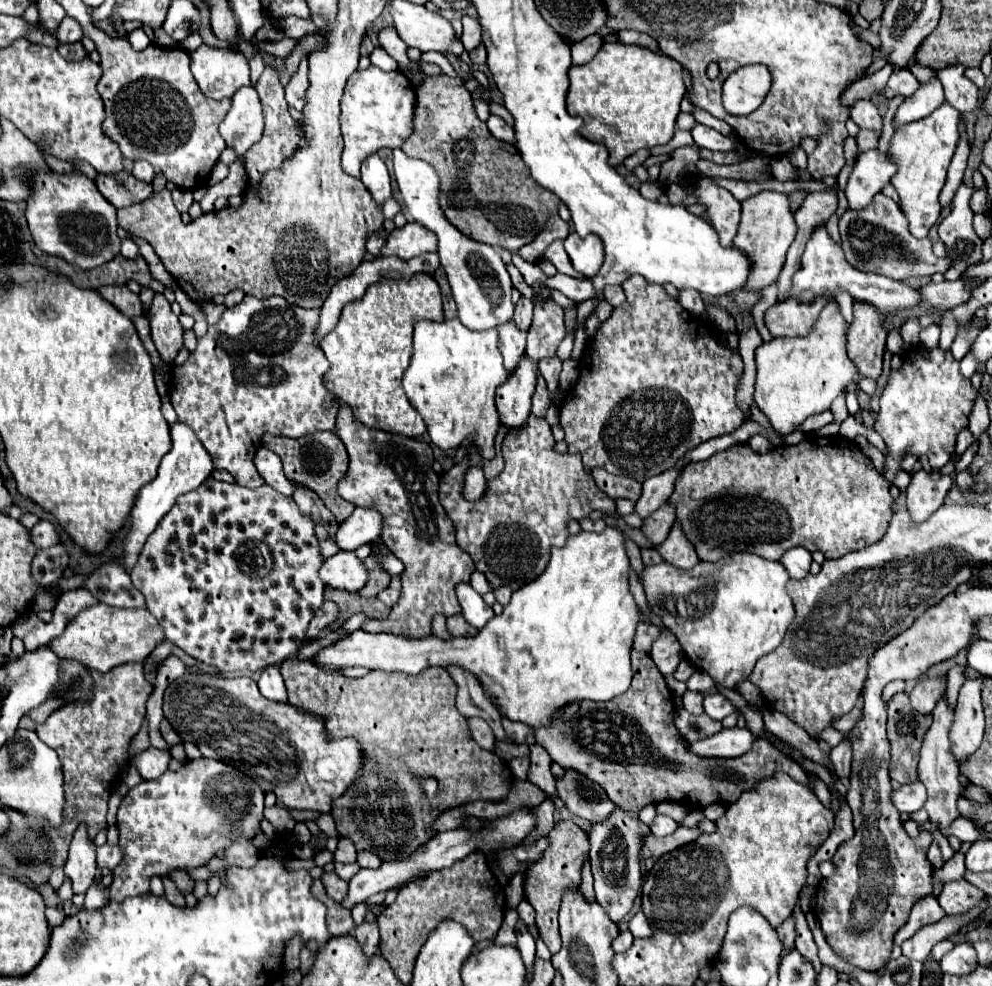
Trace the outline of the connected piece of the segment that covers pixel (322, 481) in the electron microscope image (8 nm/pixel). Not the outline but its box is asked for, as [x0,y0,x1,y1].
[263,431,355,523]

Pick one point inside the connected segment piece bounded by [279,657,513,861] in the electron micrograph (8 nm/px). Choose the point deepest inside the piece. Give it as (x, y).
(395, 716)

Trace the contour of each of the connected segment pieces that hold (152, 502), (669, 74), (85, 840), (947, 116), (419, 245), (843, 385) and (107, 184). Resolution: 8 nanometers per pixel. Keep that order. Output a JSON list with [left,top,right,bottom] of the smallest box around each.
[[123,423,213,573],[567,43,685,167],[65,825,97,893],[889,101,961,237],[379,223,437,259],[753,301,861,435],[97,173,151,209]]

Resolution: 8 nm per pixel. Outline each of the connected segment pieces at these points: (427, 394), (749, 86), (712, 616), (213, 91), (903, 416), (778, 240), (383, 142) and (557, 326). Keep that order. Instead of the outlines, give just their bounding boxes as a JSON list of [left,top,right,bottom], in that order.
[[403,317,507,459],[723,65,771,115],[643,553,795,689],[191,43,249,99],[875,349,975,483],[733,191,797,291],[341,65,415,177],[527,299,567,359]]

